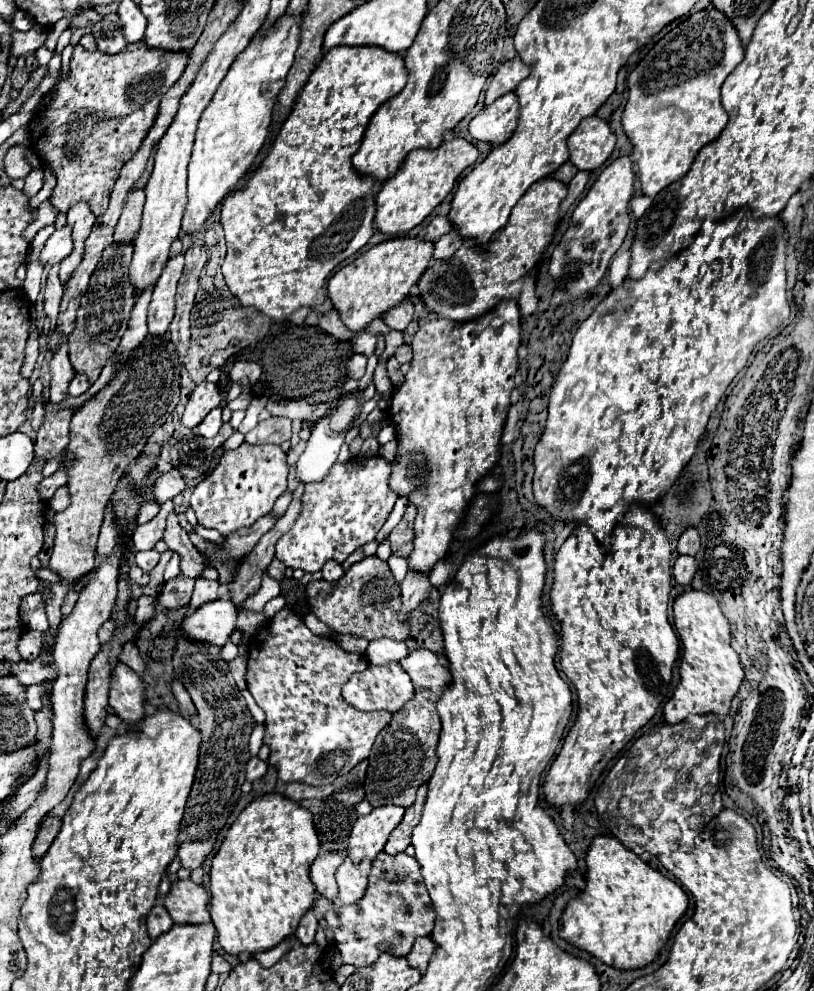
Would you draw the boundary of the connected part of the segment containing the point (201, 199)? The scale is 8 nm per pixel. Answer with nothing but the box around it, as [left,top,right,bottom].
[182,14,302,234]

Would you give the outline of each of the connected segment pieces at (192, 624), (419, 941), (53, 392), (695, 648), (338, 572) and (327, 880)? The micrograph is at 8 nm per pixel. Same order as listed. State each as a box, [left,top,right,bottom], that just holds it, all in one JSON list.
[[180,600,238,646],[406,938,436,974],[50,342,76,404],[664,590,744,724],[322,560,344,582],[310,852,344,900]]

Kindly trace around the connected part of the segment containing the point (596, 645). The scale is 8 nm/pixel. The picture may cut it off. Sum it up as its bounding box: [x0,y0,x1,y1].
[544,506,680,810]

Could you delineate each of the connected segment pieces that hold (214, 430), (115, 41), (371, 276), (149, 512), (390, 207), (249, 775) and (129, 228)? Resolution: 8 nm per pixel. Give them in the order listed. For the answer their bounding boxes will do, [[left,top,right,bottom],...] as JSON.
[[196,406,222,438],[92,14,126,54],[328,238,432,334],[138,502,160,524],[376,138,478,236],[246,758,268,782],[114,188,146,240]]

